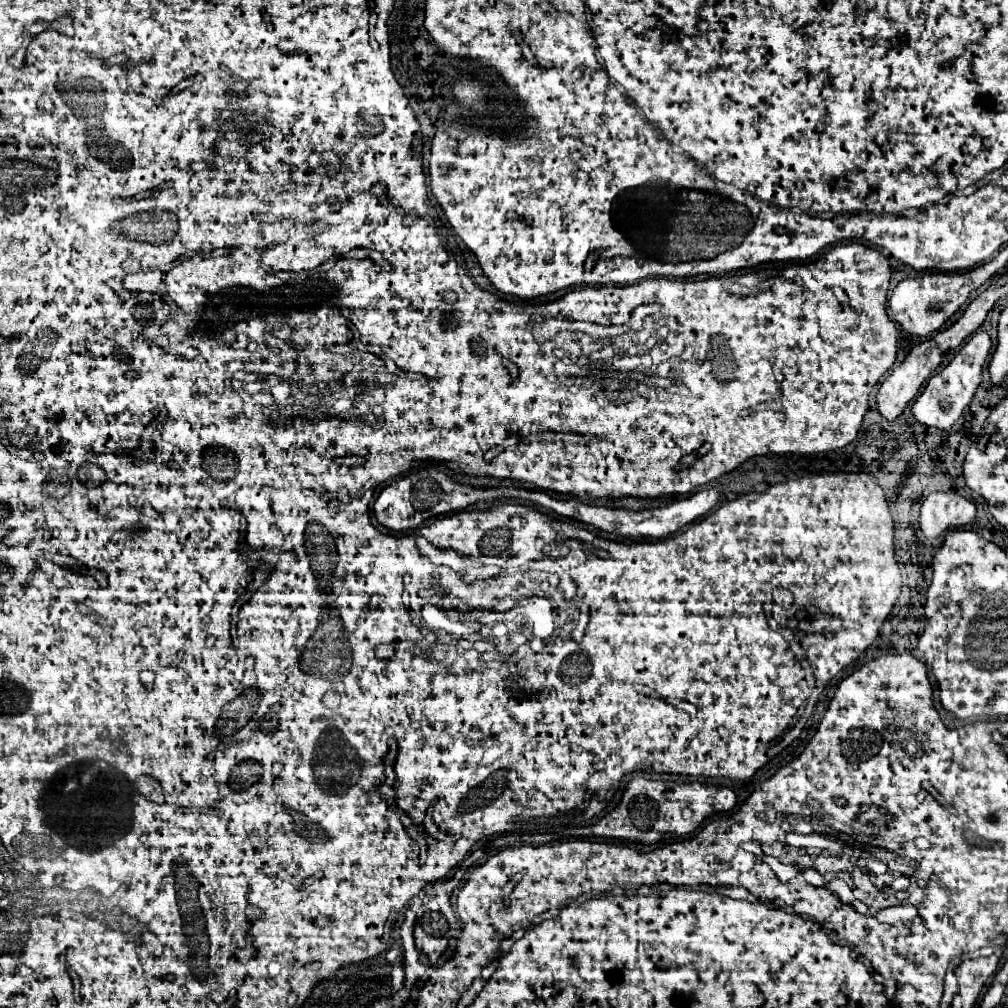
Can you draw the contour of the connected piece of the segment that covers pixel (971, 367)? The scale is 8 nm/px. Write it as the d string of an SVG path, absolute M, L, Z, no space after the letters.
M977 332L973 334L965 346L959 350L959 354L941 370L937 372L925 386L923 394L915 400L915 404L911 406L911 414L919 424L925 426L933 426L939 430L949 430L959 416L963 414L963 410L967 408L967 404L973 400L979 384L981 384L981 376L983 376L983 366L985 360L991 352L991 338L987 332Z

